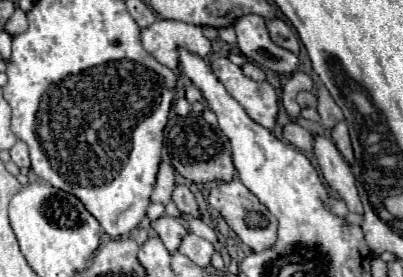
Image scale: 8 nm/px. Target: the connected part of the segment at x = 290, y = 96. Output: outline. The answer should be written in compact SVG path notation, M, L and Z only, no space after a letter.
M298 70L292 74L292 78L282 88L282 108L286 110L286 114L290 118L298 118L298 114L300 114L300 106L296 104L296 94L300 90L312 90L312 80L310 80L310 76L306 76L304 72Z

